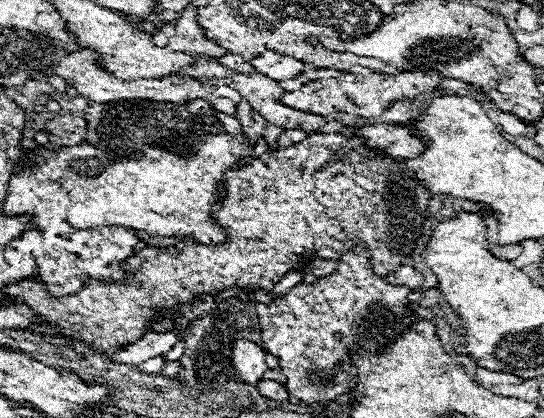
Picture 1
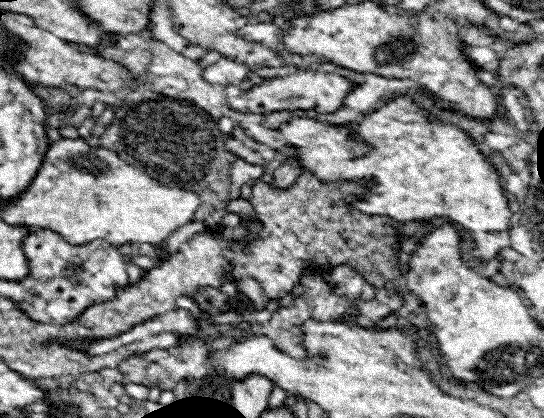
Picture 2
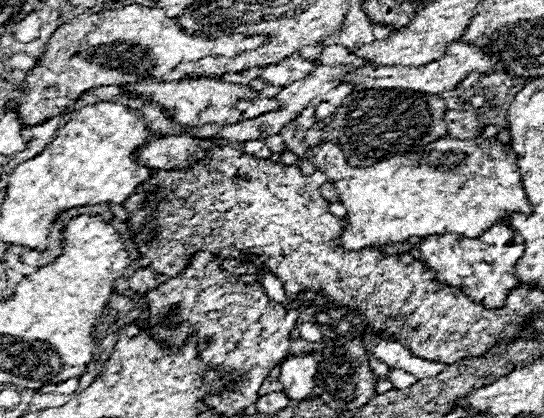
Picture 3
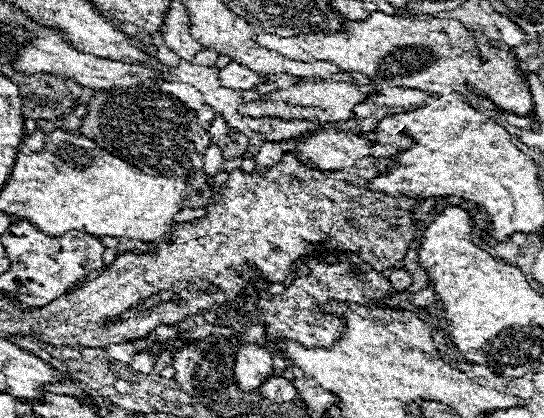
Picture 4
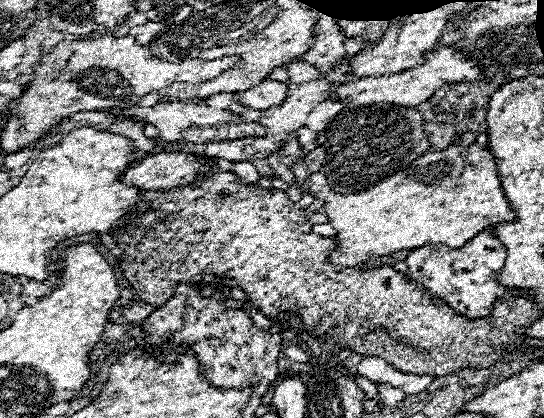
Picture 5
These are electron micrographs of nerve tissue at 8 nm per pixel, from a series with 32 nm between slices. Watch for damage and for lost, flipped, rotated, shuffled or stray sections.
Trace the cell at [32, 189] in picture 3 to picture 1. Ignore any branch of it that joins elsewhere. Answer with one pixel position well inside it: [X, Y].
[467, 157]

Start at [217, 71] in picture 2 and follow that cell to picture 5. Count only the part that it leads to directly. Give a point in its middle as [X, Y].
[266, 94]

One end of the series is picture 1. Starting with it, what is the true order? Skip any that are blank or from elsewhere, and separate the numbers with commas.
1, 3, 5, 4, 2

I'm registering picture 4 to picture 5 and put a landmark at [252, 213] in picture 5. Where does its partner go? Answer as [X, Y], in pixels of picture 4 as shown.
[261, 196]

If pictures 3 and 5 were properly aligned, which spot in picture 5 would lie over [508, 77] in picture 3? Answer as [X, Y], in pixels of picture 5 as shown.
[482, 84]

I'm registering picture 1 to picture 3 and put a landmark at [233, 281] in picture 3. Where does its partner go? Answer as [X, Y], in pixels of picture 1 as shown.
[322, 282]

